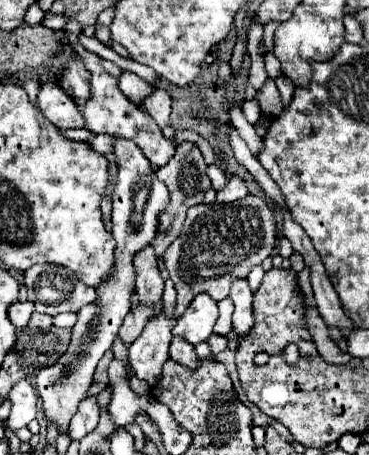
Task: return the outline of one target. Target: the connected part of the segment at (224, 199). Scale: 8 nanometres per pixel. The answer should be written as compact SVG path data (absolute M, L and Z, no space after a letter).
M232 177L224 189L216 191L216 201L218 203L230 203L230 201L238 201L242 197L248 195L248 189L246 189L246 183L240 179L240 177Z

